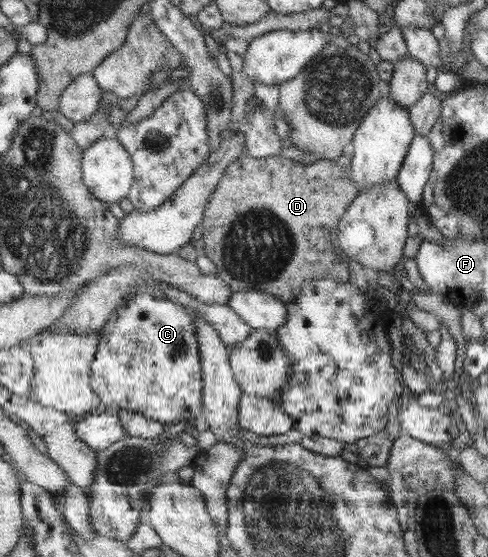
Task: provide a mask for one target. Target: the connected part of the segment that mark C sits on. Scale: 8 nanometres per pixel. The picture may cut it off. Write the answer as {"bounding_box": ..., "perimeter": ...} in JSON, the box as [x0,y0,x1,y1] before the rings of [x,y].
{"bounding_box":[92,291,205,425],"perimeter":[[[137,291],[137,293],[128,297],[123,305],[113,312],[111,319],[101,329],[100,349],[92,365],[92,387],[97,396],[102,399],[104,409],[135,411],[165,425],[192,422],[198,417],[203,417],[205,409],[204,359],[201,358],[201,343],[196,331],[196,317],[194,317],[193,312],[188,311],[185,305],[180,305],[167,297],[155,299],[151,291]]]}

